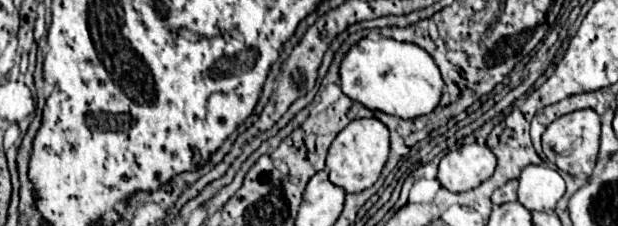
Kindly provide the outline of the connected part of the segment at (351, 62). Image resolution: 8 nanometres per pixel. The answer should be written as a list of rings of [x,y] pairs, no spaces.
[[[363,38],[357,46],[353,46],[347,52],[347,56],[341,62],[339,72],[341,72],[341,90],[351,100],[361,102],[369,110],[381,110],[385,114],[393,114],[403,120],[413,120],[417,116],[433,112],[441,100],[443,86],[445,86],[435,60],[423,48],[419,48],[415,44],[407,44],[407,42],[397,42],[391,38],[379,38],[377,42]]]

